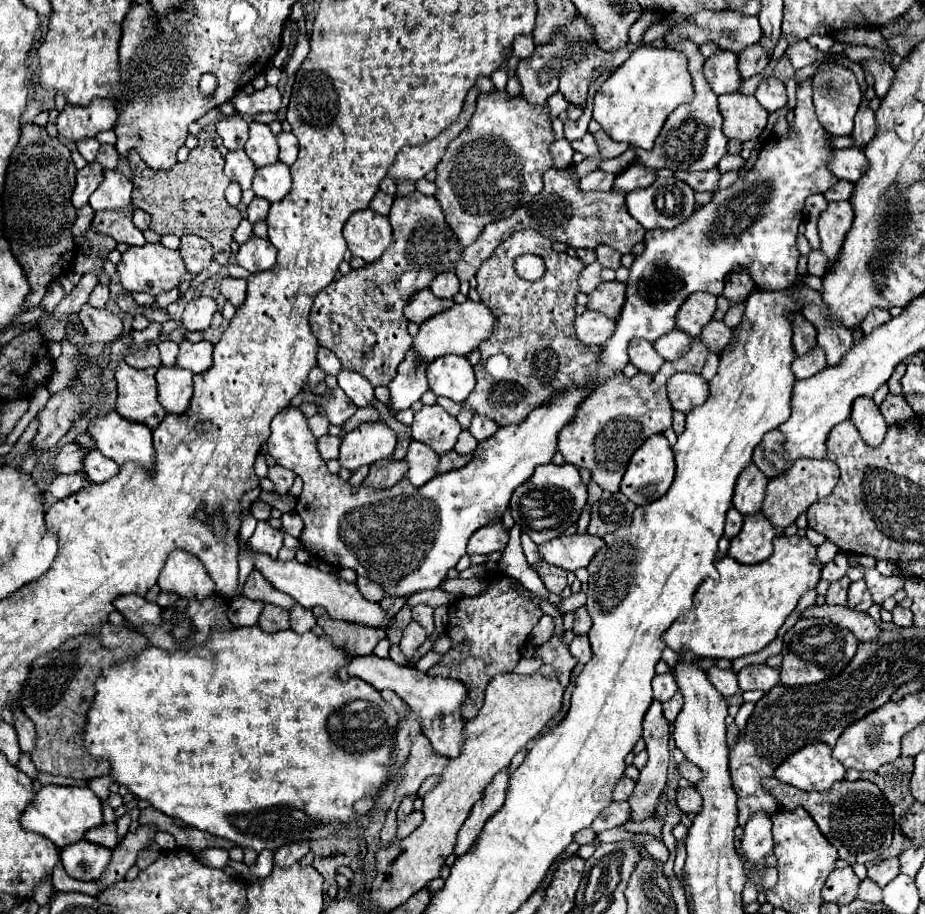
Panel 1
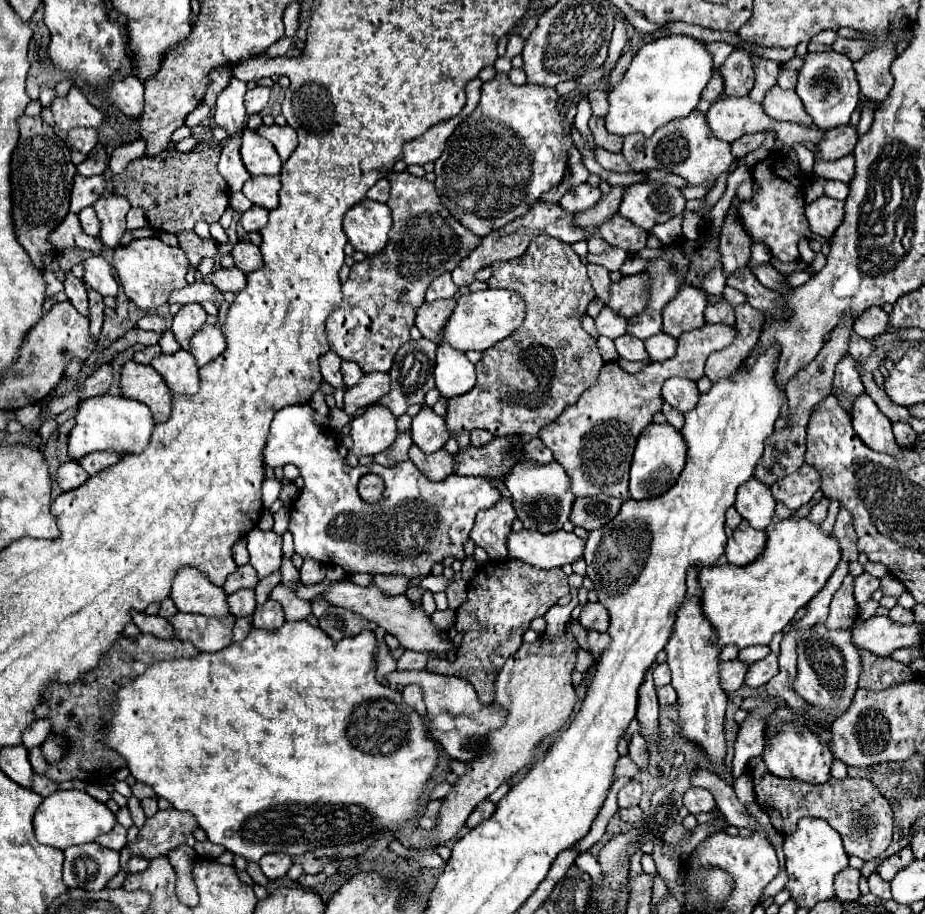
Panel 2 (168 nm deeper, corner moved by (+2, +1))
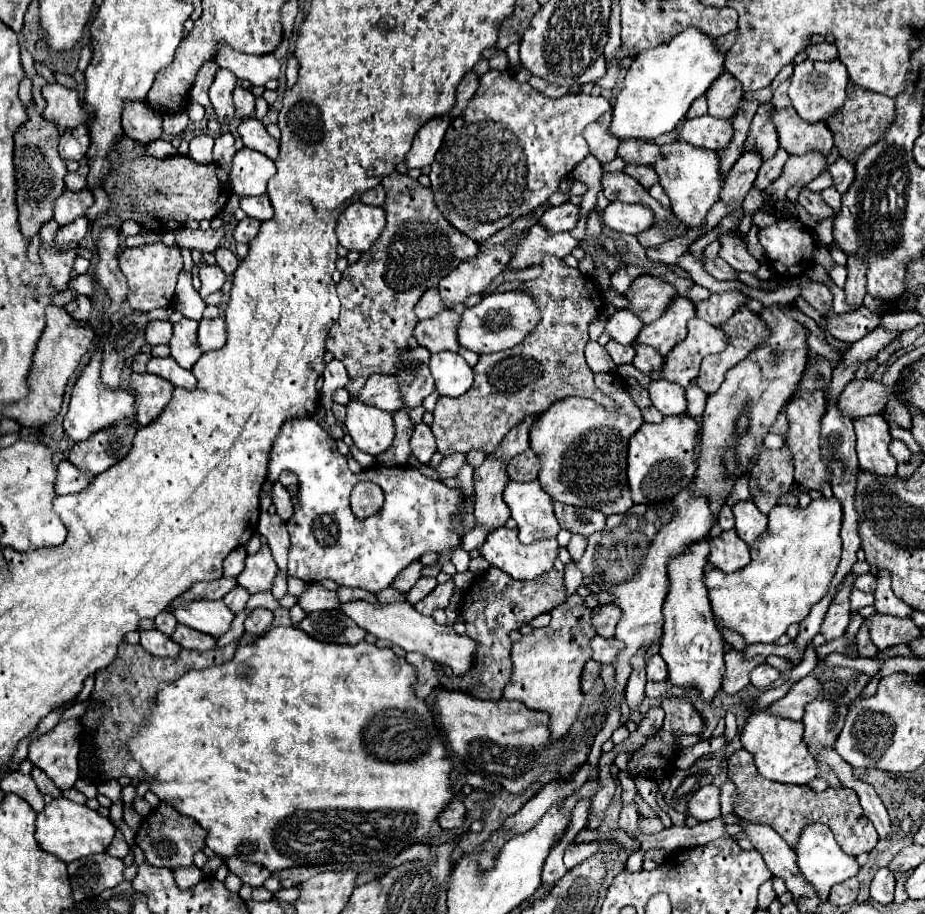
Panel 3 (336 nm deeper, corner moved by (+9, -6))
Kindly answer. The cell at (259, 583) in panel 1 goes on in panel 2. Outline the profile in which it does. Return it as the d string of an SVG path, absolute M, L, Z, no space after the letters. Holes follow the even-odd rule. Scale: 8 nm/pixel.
M246 564L246 566L238 566L236 572L226 578L222 588L226 594L234 594L240 588L254 588L256 584L258 584L258 578L256 578L254 568L250 564Z

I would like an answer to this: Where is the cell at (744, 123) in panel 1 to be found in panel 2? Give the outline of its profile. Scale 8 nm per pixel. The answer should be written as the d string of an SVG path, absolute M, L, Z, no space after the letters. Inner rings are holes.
M748 96L720 98L706 112L706 122L710 132L724 142L734 142L750 132L776 128L774 120L768 118L760 104L754 104Z

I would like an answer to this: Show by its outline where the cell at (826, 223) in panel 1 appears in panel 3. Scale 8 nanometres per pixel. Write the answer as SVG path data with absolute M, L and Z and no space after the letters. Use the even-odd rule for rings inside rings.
M803 189L799 193L799 203L807 209L807 213L813 217L815 223L821 223L823 219L829 219L835 215L835 211L827 203L823 203L821 193L811 193L809 189Z

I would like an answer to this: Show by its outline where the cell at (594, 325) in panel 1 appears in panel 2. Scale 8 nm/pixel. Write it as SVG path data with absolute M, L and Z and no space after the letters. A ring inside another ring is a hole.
M604 306L604 310L600 312L600 316L596 318L596 328L600 332L600 336L608 336L612 340L616 340L618 336L626 334L628 330L628 320L624 316L618 316L612 308Z

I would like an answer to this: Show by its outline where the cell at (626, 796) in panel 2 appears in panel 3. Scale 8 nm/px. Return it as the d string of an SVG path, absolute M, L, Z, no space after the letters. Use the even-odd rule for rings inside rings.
M627 803L623 805L621 813L619 813L619 827L623 831L627 831L631 837L641 837L639 831L637 831L637 819L639 819L639 813L637 813L637 805L635 803Z

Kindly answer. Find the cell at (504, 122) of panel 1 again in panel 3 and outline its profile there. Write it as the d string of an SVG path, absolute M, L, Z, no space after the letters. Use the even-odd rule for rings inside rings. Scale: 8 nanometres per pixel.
M487 71L479 79L479 89L469 101L467 111L463 111L463 115L447 129L443 145L431 165L431 191L439 211L453 227L477 243L489 239L499 229L509 227L517 217L531 213L559 191L561 179L589 153L583 129L605 111L611 111L611 103L603 95L569 93L559 99L549 99L529 83L517 83L509 71Z

